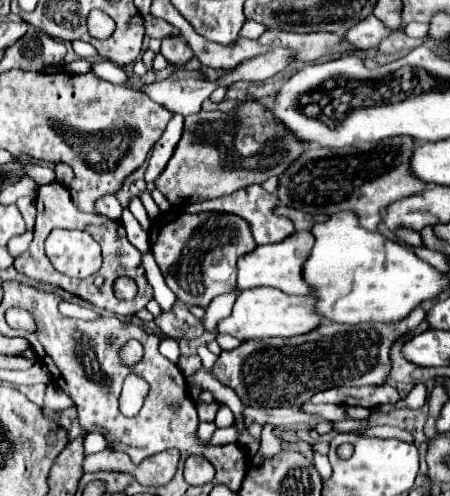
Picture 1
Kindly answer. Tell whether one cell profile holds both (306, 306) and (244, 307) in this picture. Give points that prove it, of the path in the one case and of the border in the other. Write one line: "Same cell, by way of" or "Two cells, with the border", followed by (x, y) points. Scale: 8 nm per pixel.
Same cell, by way of (268, 312)

